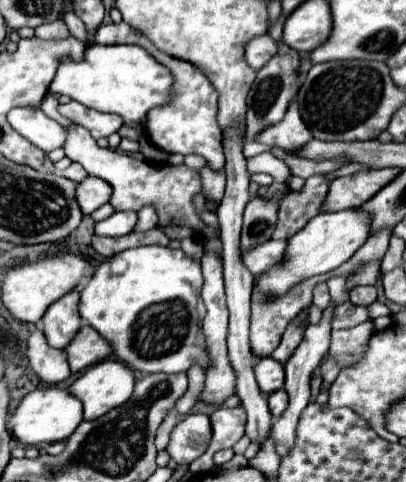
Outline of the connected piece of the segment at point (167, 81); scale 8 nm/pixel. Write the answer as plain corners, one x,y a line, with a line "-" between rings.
92,44
88,46
86,58
82,62
62,60
50,84
52,94
66,94
72,100
84,104
86,108
118,114
124,120
124,126
134,128
140,134
138,138
140,154
146,160
154,160
154,162
166,162
168,154
148,140
146,116
152,108
158,108
170,102
172,88
174,88
174,76
170,74
166,66
156,62
144,48
124,46
124,44
118,44
118,46

